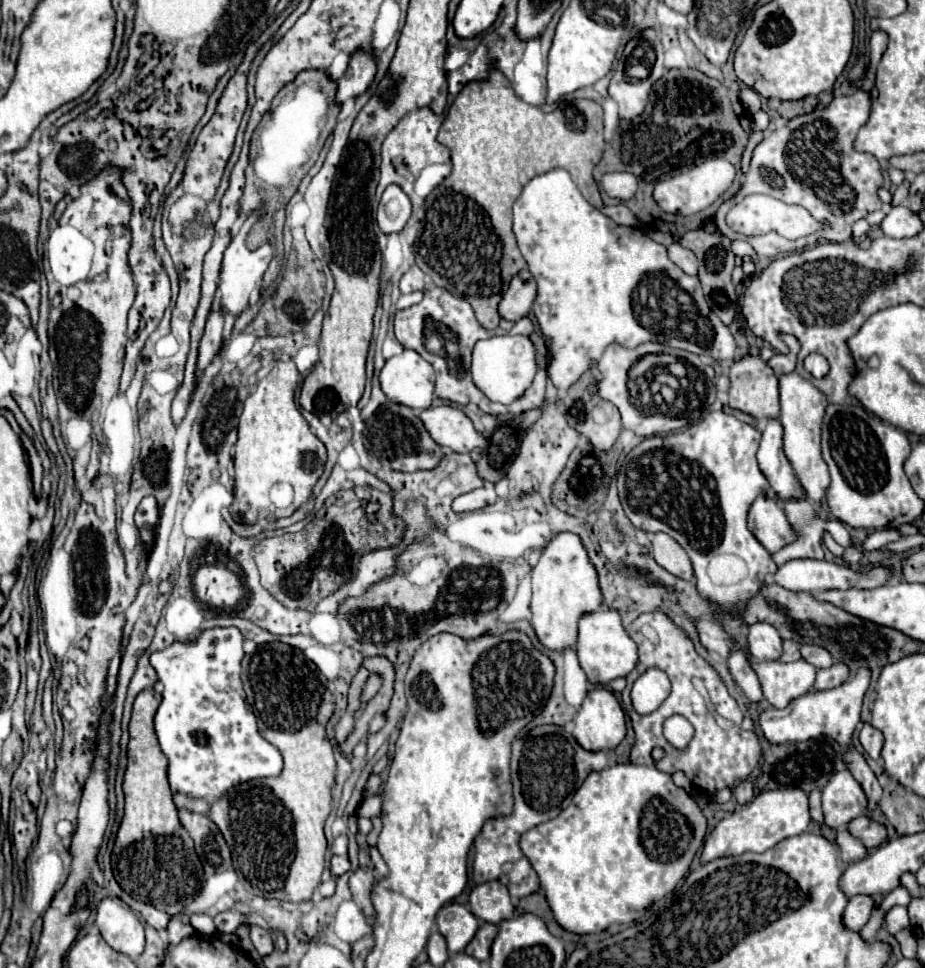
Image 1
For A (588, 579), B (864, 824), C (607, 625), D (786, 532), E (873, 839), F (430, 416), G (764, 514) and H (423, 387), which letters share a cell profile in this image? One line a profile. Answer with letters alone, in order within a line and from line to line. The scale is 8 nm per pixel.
A
B E
C
D G
F
H

